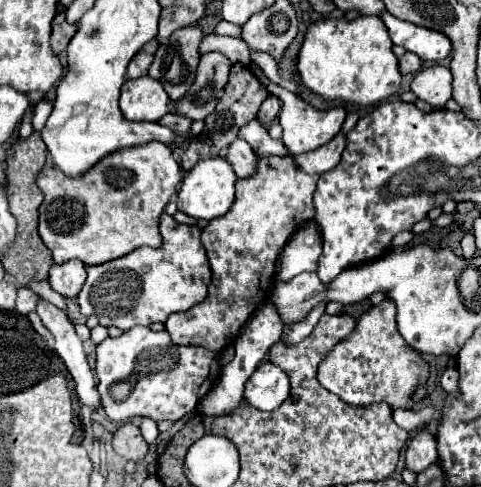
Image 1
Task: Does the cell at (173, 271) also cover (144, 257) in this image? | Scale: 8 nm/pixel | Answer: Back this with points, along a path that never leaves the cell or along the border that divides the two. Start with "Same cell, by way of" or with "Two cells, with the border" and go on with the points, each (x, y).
Same cell, by way of (162, 269)

